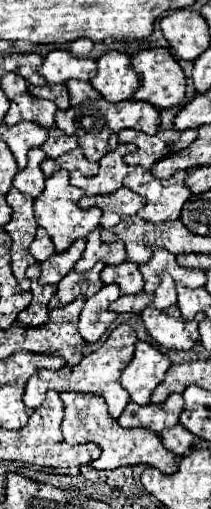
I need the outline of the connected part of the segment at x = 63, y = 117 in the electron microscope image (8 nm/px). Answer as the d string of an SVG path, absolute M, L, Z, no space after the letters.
M62 83L52 85L52 93L56 95L54 103L58 105L58 109L66 109L66 111L56 113L56 127L62 129L66 135L78 137L78 147L84 151L84 157L88 161L100 161L108 151L116 149L118 131L124 127L140 129L148 135L154 135L158 131L158 109L152 107L150 103L132 101L132 99L120 101L120 103L110 103L106 99L98 99L98 101L88 101L88 103L70 107L70 97L68 97L66 85L62 85Z

